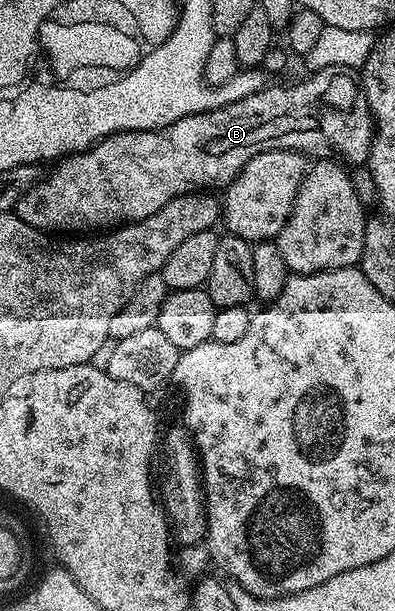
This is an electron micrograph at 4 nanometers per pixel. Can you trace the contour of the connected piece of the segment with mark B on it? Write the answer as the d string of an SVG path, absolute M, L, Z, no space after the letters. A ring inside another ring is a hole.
M332 66L326 70L314 70L302 82L297 82L294 86L274 86L269 84L264 90L255 92L253 96L243 98L243 100L235 100L226 106L215 106L207 112L199 112L198 114L188 114L179 120L175 120L171 124L167 124L158 130L124 130L118 134L112 134L101 139L100 142L89 147L87 150L79 150L76 154L68 155L56 163L57 166L53 171L46 173L40 182L25 193L19 200L16 208L16 215L22 218L27 224L31 224L31 228L43 230L46 232L97 232L102 228L116 228L126 225L130 222L138 222L147 216L151 216L155 212L159 212L159 208L163 208L163 204L167 204L171 200L175 200L184 194L194 192L209 192L218 186L224 188L233 181L233 177L238 174L245 165L255 156L259 156L263 152L271 152L272 150L293 150L297 154L303 154L313 160L336 160L341 164L348 164L350 167L357 168L362 164L368 163L369 149L373 143L373 114L369 111L369 105L365 103L365 95L362 94L360 85L355 81L354 75L346 72L342 67Z

